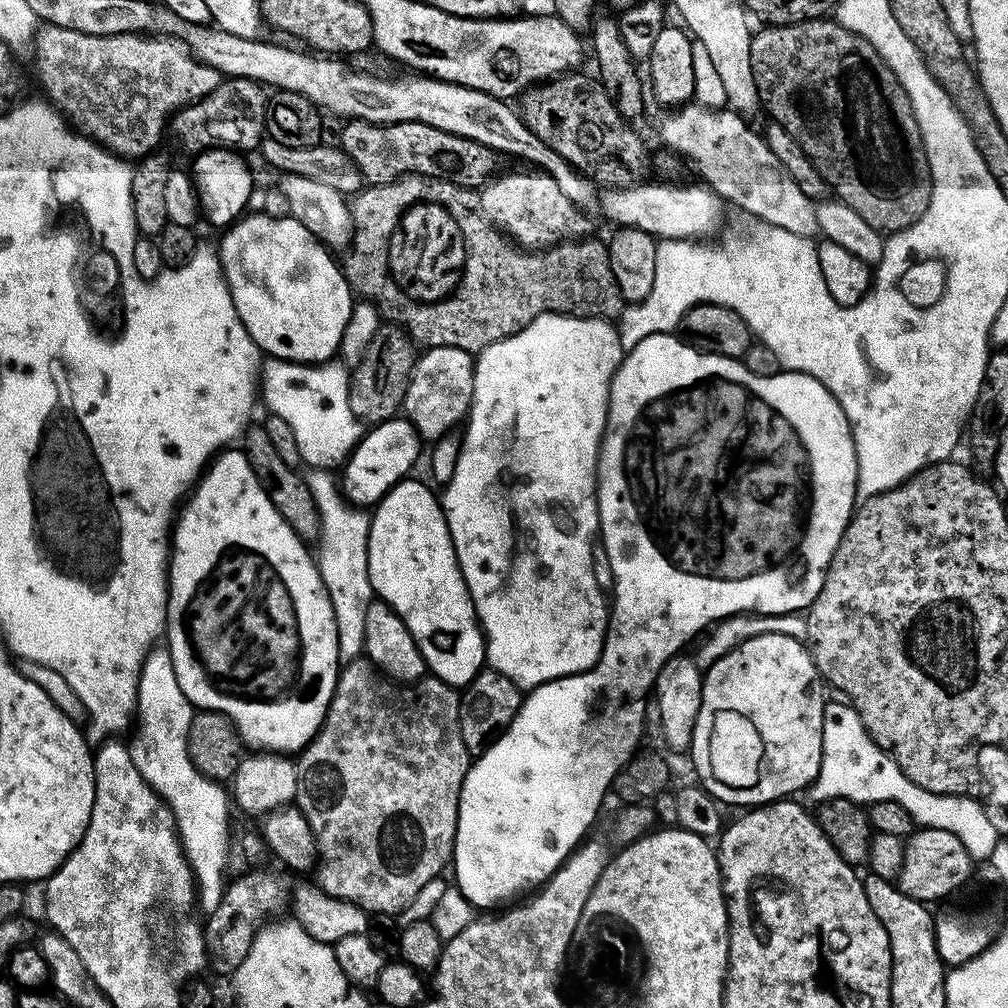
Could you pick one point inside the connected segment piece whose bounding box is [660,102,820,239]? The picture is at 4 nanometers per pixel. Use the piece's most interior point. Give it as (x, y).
(736, 163)

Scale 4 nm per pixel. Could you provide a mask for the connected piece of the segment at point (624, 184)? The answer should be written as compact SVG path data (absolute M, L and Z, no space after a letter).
M565 74L563 76L555 77L547 82L541 82L525 91L522 96L524 100L524 108L522 107L522 115L524 117L524 125L531 130L538 138L542 138L542 142L546 142L546 146L550 146L558 154L562 154L562 158L577 172L588 177L592 181L593 185L603 186L605 189L618 189L618 188L630 188L637 182L643 181L644 176L644 144L640 141L638 133L632 129L633 125L629 121L625 120L621 116L620 111L614 106L614 102L608 97L608 92L605 90L604 85L592 80L588 76L576 76L580 74Z

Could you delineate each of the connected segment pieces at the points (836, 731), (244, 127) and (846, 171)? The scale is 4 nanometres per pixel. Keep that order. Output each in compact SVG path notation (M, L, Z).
M825 703L824 721L822 722L822 762L820 763L820 773L813 784L810 785L810 793L816 799L816 802L825 800L853 800L856 804L865 806L877 804L883 800L893 800L902 806L912 815L913 821L917 825L926 828L937 828L938 830L950 830L950 834L958 834L962 838L962 846L972 855L973 861L987 861L992 855L994 846L1001 843L1002 837L998 830L994 830L994 825L990 823L990 818L986 818L986 810L983 803L978 799L972 800L971 795L966 796L943 796L934 794L930 790L922 790L899 766L892 761L883 750L873 742L868 732L864 729L864 723L861 722L860 716L856 713L851 703L844 704Z
M247 75L226 78L219 87L198 102L193 102L180 109L170 120L170 134L184 152L197 154L205 149L225 148L244 150L259 149L260 141L265 135L264 113L269 97L264 96L265 89Z
M834 18L761 29L750 42L750 66L760 104L812 159L835 199L850 206L850 210L855 210L881 234L900 232L918 222L930 202L932 171L910 98L888 63L885 60L874 62L868 70L838 70L836 64L830 64L828 72L828 42L852 42L852 38L848 38L852 31L842 25L834 26Z

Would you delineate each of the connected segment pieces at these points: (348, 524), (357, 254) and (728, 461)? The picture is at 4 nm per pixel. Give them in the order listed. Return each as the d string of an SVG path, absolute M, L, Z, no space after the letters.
M311 469L305 480L308 490L320 514L321 538L320 556L316 558L317 568L331 600L335 624L339 636L339 656L343 663L357 659L363 651L366 606L371 604L374 593L370 586L368 568L368 538L371 519L357 507L348 505L325 469Z
M401 176L399 180L391 180L385 184L373 184L361 187L350 200L352 212L352 243L347 249L348 257L342 260L342 271L348 279L357 297L371 302L380 309L385 317L388 316L393 325L399 326L408 333L417 345L425 349L454 346L458 350L466 350L473 354L484 351L486 346L512 336L515 332L523 330L527 324L534 322L534 318L553 312L559 316L577 316L583 320L593 318L616 318L624 311L626 303L619 292L618 282L611 272L608 245L604 240L597 238L577 238L566 240L563 244L555 244L553 248L543 250L529 250L521 248L513 242L499 228L492 227L478 207L478 196L471 188L464 188L452 180L439 180L433 176Z
M676 334L647 336L620 361L612 378L612 389L608 391L608 421L604 436L600 439L600 456L596 460L596 501L600 507L598 532L601 537L604 535L602 547L610 558L616 583L616 601L612 600L610 604L604 648L592 668L531 689L523 697L518 714L508 729L471 761L460 791L456 841L450 864L453 869L456 867L455 887L460 889L473 909L495 909L492 908L495 904L503 900L515 901L519 892L543 885L589 835L588 827L595 822L604 795L609 795L612 780L641 747L645 735L645 712L656 676L664 664L683 649L680 648L683 644L690 643L696 635L699 637L709 626L727 620L729 616L763 614L781 618L787 612L803 613L812 605L814 598L818 598L818 590L822 590L828 564L858 504L856 447L852 427L830 390L826 390L826 386L814 377L807 376L805 372L787 370L776 370L773 376L759 376L740 363L744 362L730 356L702 352Z

